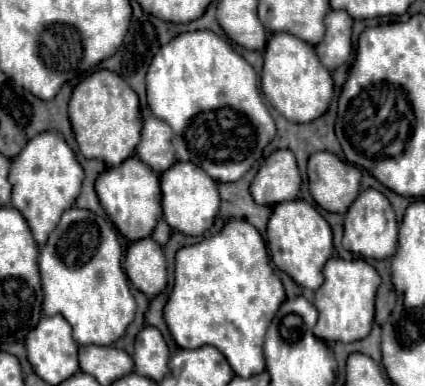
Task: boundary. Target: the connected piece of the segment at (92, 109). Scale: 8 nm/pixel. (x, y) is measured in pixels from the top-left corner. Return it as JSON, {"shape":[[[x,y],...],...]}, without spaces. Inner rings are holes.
{"shape":[[[95,71],[73,89],[69,101],[69,117],[83,157],[101,159],[107,163],[107,167],[117,167],[135,153],[143,127],[139,113],[139,97],[113,71]]]}

